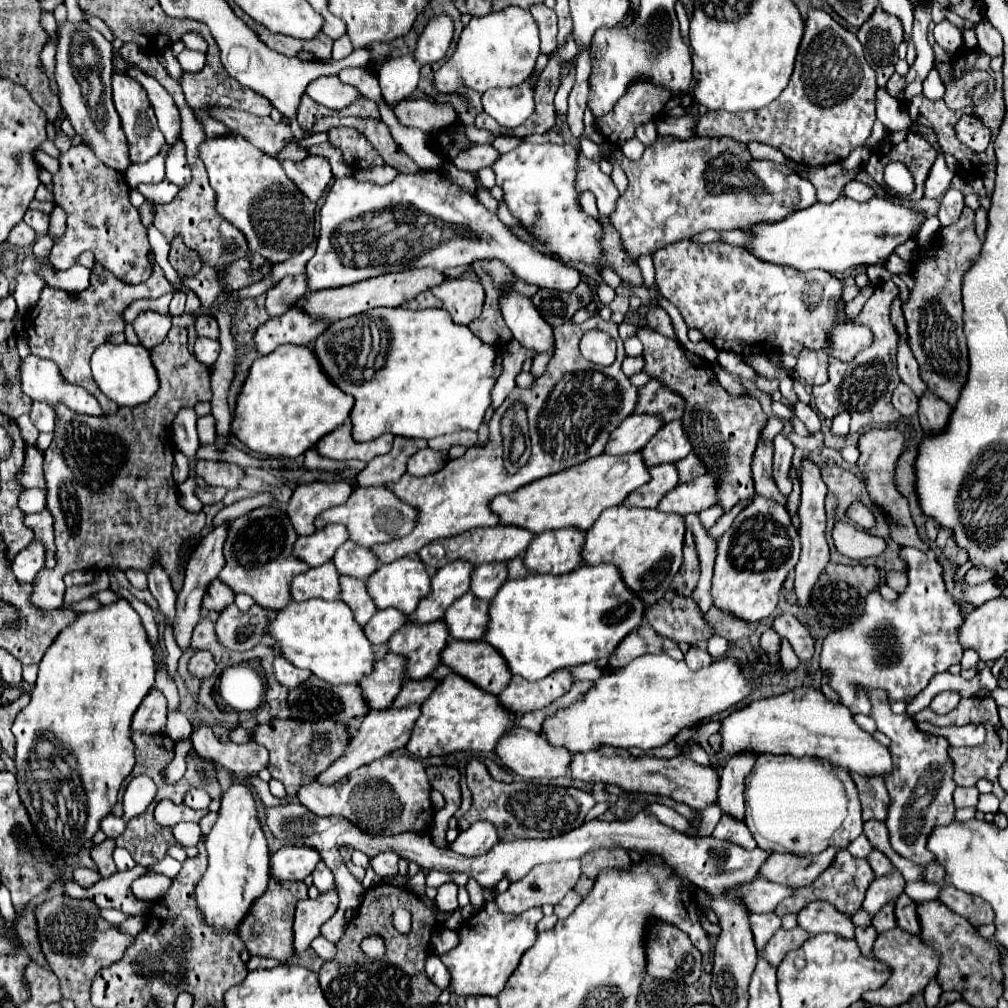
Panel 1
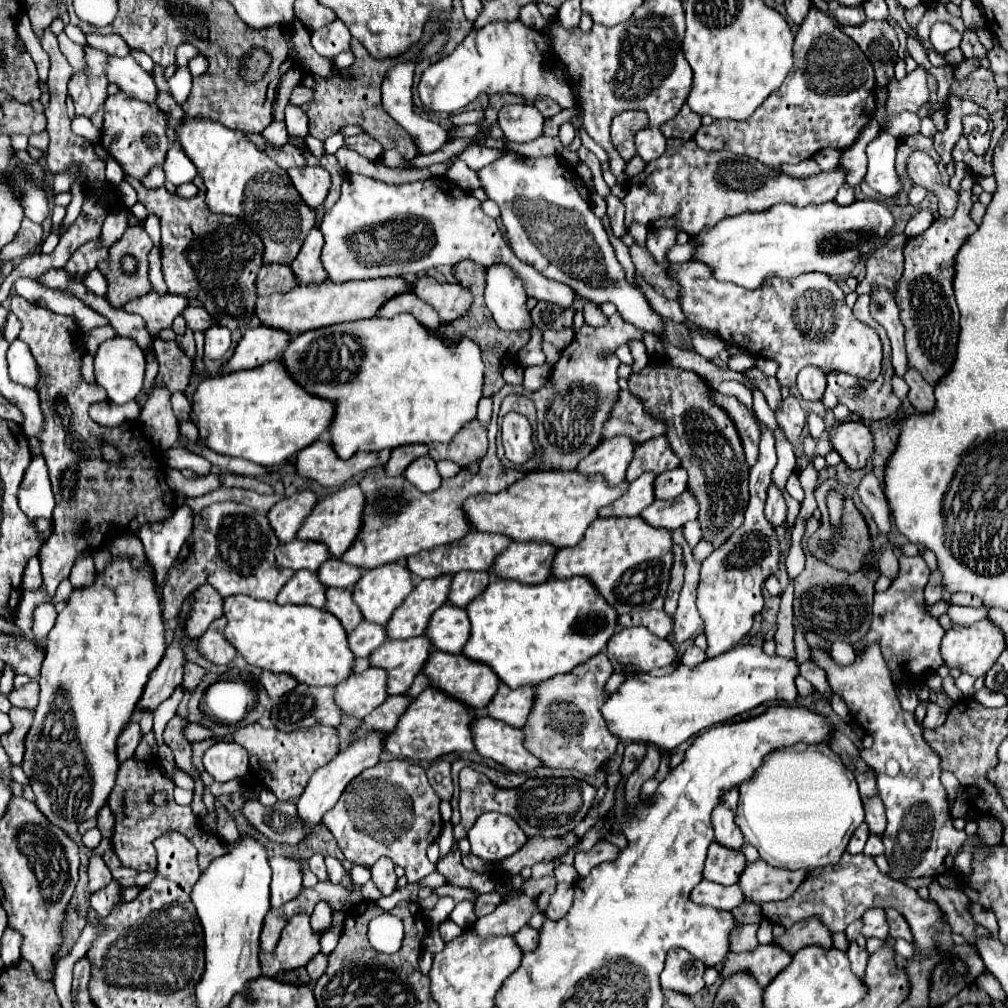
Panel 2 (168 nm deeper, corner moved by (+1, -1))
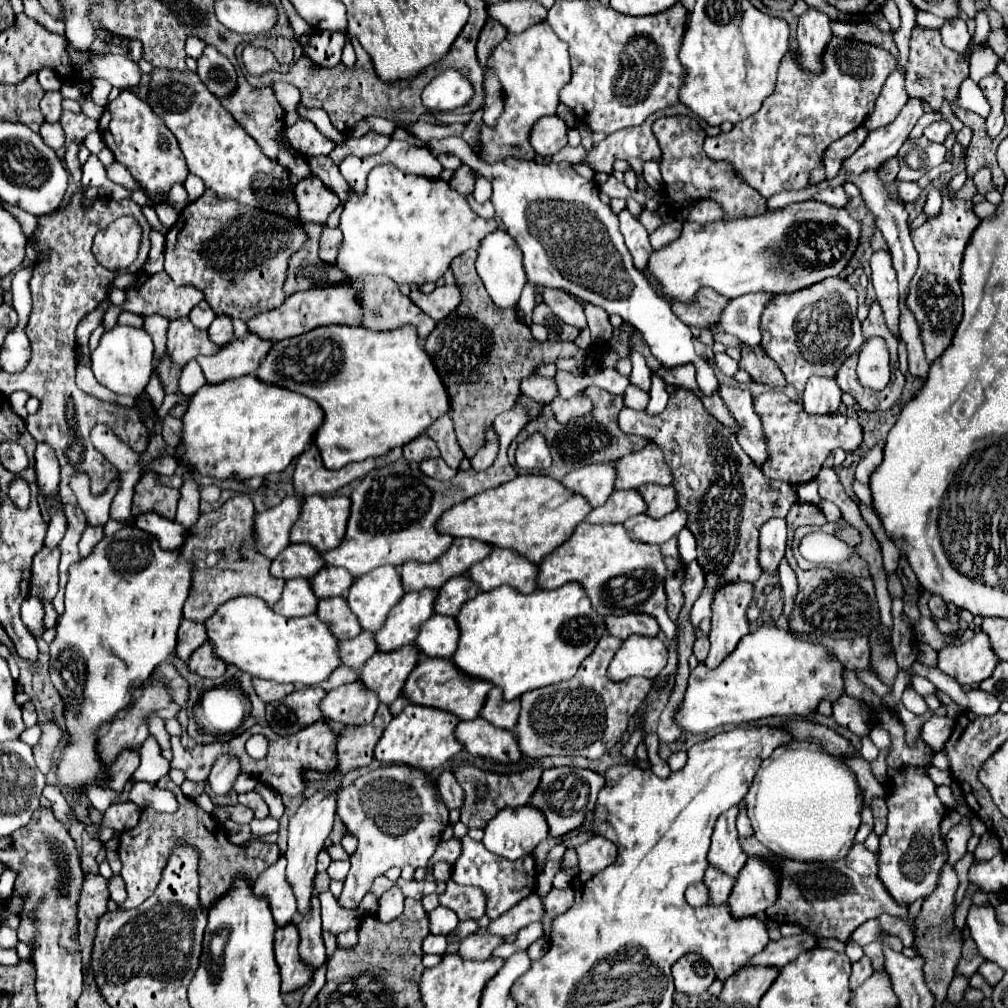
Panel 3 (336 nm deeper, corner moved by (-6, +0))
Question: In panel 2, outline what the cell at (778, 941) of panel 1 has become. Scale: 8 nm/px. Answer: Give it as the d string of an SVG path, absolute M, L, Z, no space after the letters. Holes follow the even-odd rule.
M776 943L758 945L754 951L746 953L728 953L728 961L720 973L722 979L730 977L730 973L736 973L740 969L754 973L756 981L762 987L768 987L768 983L792 961L792 953L778 947Z

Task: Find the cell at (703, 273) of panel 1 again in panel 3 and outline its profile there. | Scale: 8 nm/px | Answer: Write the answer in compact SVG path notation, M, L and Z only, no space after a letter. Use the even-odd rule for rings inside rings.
M825 278L813 288L803 288L793 294L779 294L773 304L765 308L761 318L763 348L773 358L785 380L799 392L811 376L835 378L835 368L857 350L863 348L863 368L857 368L861 384L881 390L889 382L889 350L885 340L865 340L861 322L857 320L857 292L851 284L839 278Z

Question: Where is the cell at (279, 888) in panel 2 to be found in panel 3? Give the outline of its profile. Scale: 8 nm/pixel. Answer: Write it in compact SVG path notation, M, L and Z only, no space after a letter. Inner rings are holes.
M281 856L273 868L267 868L253 886L253 894L257 898L265 898L269 902L273 920L279 928L291 922L297 912L297 902L293 900L293 890L285 884L285 858Z

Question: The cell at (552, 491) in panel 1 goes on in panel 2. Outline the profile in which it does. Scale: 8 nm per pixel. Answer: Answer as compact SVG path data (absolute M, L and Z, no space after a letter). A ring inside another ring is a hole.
M534 471L500 493L468 497L464 511L472 527L478 531L500 533L526 543L546 541L560 549L582 541L590 521L598 517L598 511L616 501L626 489L626 481L610 487L602 475L586 475L578 471Z

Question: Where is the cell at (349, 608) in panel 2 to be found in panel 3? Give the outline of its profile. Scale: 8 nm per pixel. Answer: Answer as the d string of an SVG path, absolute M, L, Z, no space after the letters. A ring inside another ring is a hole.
M333 598L333 600L319 600L317 604L317 618L329 626L333 636L337 640L355 638L361 634L361 626L357 624L357 618L349 612L349 606L345 604L345 598Z

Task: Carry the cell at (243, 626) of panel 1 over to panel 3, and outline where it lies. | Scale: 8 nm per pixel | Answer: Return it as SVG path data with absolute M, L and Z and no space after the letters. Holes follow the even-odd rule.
M209 642L201 644L189 658L189 668L201 678L219 678L225 674L227 666L221 664L221 660L213 660L213 650L209 648Z

